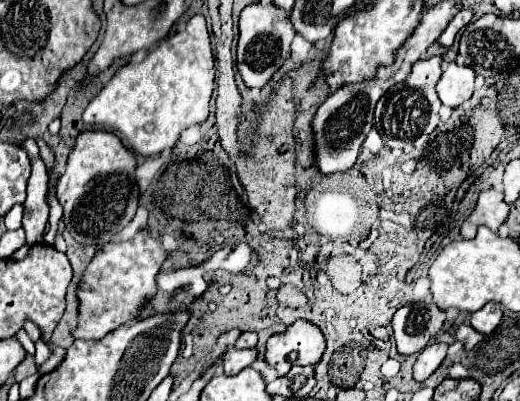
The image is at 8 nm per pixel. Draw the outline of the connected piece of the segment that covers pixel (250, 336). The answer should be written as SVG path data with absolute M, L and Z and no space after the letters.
M244 331L238 341L236 341L236 347L238 349L250 349L250 347L256 347L256 341L258 341L258 335L254 331Z

